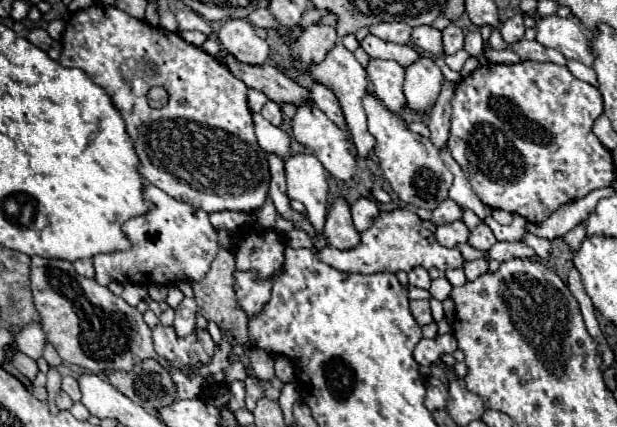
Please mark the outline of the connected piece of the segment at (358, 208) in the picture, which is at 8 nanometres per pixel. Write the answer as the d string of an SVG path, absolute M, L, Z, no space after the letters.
M359 198L351 204L351 214L353 214L353 224L357 232L363 232L373 224L373 220L379 214L379 208L371 198Z

